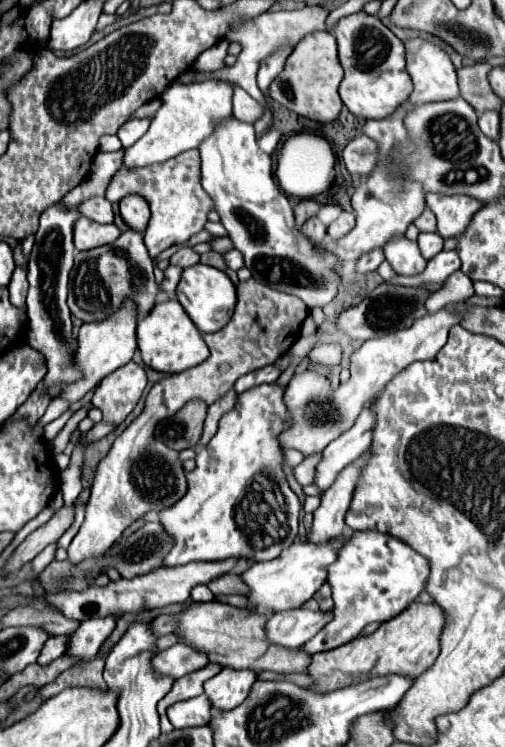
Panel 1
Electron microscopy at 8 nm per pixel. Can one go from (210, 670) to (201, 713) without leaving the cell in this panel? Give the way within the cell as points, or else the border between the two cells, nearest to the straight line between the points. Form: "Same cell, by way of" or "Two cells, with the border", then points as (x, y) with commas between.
Two cells, with the border (167, 715), (169, 707), (172, 707), (175, 703), (180, 703), (181, 701), (186, 701), (192, 699), (193, 697), (198, 697), (203, 693)

